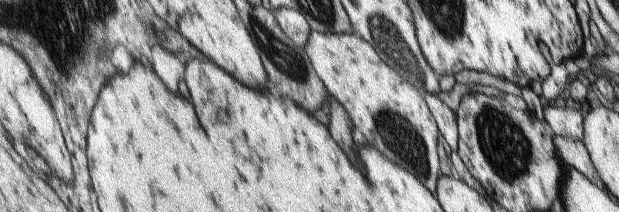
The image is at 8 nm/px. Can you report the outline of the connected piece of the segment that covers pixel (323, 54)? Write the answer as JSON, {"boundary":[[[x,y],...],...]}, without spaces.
{"boundary":[[[314,30],[307,51],[328,94],[344,105],[366,141],[390,161],[416,176],[436,195],[440,181],[436,153],[437,124],[424,97],[416,87],[402,79],[398,71],[380,59],[376,53],[378,48],[355,33],[322,34]]]}

